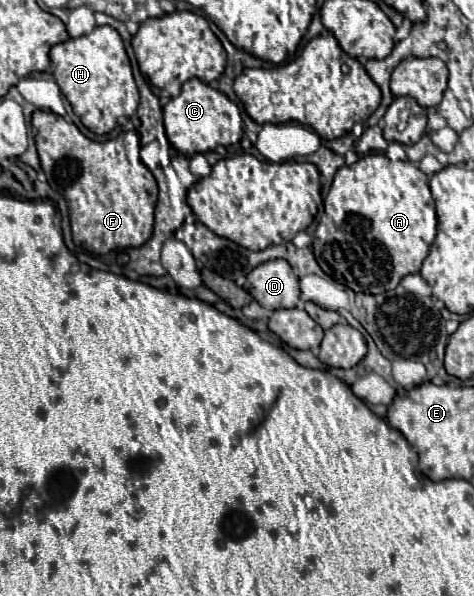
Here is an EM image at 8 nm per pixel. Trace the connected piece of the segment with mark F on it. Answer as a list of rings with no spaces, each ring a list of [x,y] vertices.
[[[35,110],[33,126],[39,130],[37,152],[53,190],[63,192],[69,204],[73,240],[91,254],[107,254],[117,248],[143,246],[153,234],[157,182],[140,158],[136,131],[119,134],[115,140],[95,142],[79,132],[73,122],[53,112]]]

